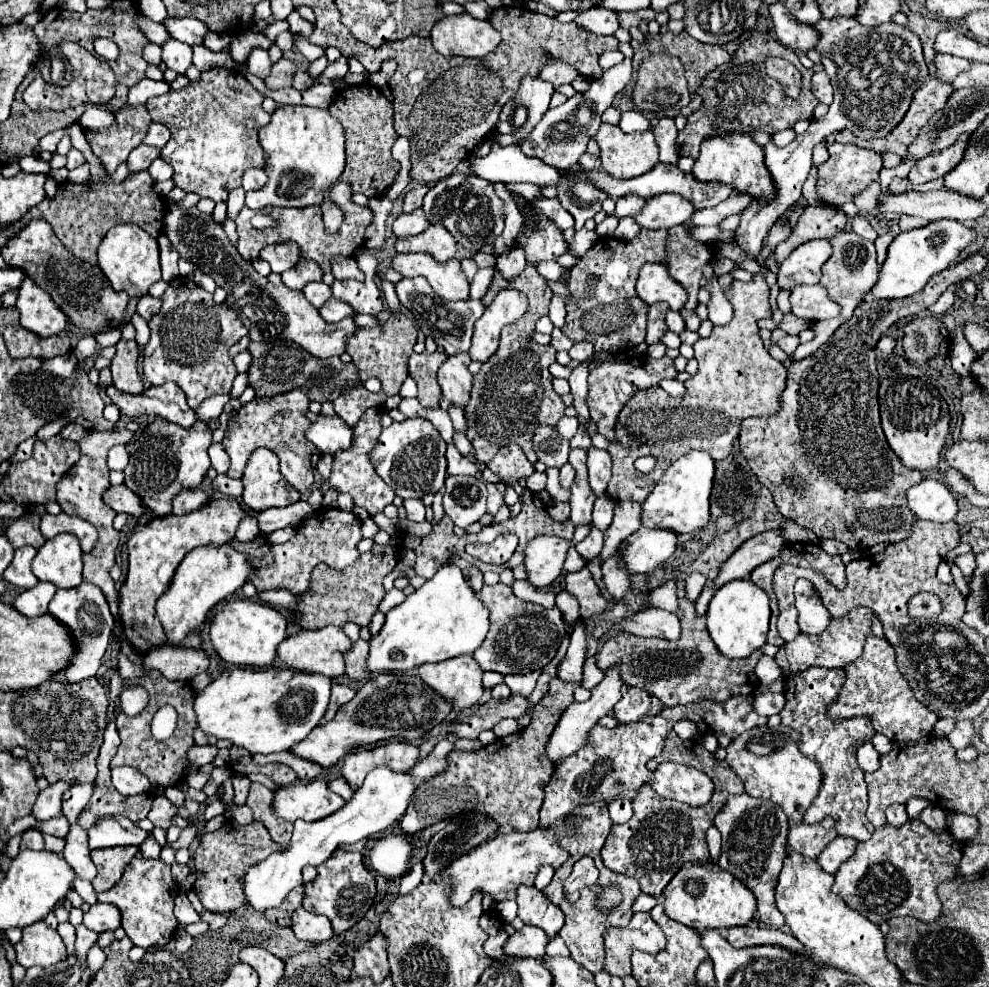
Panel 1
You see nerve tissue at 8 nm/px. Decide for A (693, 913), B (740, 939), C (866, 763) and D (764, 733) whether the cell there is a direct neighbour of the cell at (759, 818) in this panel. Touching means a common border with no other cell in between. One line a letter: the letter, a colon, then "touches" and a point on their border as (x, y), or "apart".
A: touches (743, 883)
B: touches (770, 926)
C: apart
D: touches (772, 802)

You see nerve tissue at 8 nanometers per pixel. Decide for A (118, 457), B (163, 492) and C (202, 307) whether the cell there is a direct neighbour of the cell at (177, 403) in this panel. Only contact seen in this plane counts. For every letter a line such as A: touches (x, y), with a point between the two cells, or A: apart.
A: apart
B: touches (174, 422)
C: touches (180, 388)

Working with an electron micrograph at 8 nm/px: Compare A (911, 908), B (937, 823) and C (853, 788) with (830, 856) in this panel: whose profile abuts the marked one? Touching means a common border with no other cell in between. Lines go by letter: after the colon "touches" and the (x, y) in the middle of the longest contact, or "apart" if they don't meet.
A: touches (847, 858)
B: apart
C: touches (849, 837)

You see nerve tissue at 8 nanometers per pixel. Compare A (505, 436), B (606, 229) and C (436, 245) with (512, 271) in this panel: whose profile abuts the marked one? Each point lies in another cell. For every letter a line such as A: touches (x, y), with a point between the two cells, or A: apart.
A: touches (519, 274)
B: apart
C: apart

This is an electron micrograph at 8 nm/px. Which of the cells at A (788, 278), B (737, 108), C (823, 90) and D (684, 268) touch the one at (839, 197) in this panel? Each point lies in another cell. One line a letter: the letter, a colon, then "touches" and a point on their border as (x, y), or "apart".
A: apart
B: apart
C: apart
D: apart

